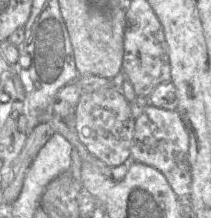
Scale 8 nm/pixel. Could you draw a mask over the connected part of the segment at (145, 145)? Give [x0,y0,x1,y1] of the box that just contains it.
[131,105,192,198]

